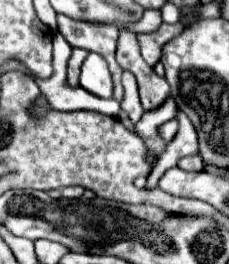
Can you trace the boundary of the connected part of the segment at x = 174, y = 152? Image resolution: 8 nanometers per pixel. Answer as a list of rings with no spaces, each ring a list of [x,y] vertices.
[[[179,110],[176,118],[179,119],[179,131],[177,131],[175,139],[172,139],[167,143],[165,150],[154,165],[153,171],[151,171],[147,178],[146,189],[156,188],[159,179],[165,171],[177,165],[179,157],[199,153],[197,133],[195,133],[195,127],[191,125],[189,117],[187,117],[183,111]]]

